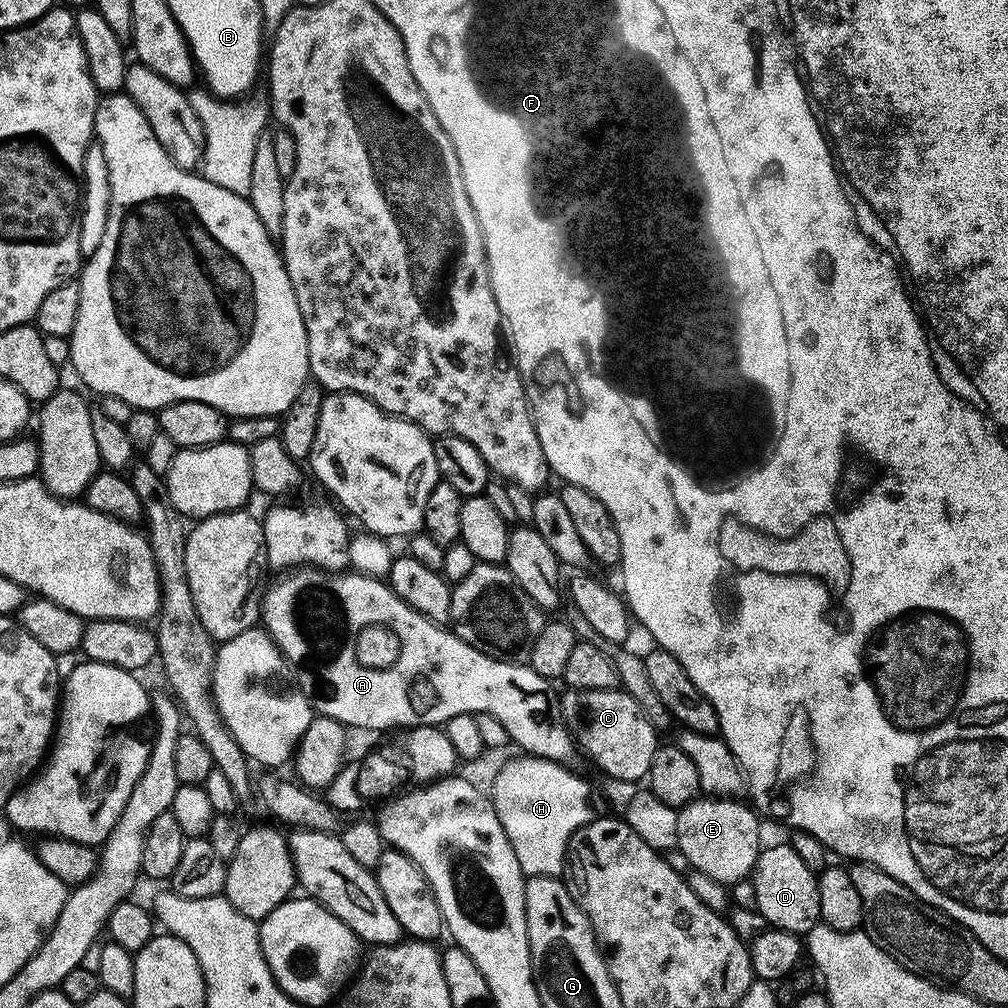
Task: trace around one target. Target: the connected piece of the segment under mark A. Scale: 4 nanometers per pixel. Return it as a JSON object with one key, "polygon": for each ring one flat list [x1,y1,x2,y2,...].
{"polygon":[[297,568,289,571,281,578,277,584,267,585,264,602,262,605,262,627,271,636,272,641,279,646,280,652,289,665,300,671,300,676,304,679,303,687,310,693,314,701,314,708,319,715,329,716,347,726,349,729,369,728,372,732,380,732,383,728,412,728,415,724,436,724,432,726,443,726,450,718,455,716,470,716,477,712,494,714,502,726,506,726,506,734,513,745,517,744,521,753,529,756,537,756,543,760,552,760,555,764,567,765,568,760,572,760,578,753,578,745,570,735,567,727,563,723,548,720,554,712,554,696,552,700,553,685,542,674,538,674,524,662,513,662,510,660,495,660,486,654,482,654,474,646,466,643,462,637,457,636,455,631,449,630,445,625,436,624,433,620,426,619,422,614,415,612,394,590,388,587,383,579,375,580,372,576,363,576,360,570,348,570,343,572,329,572,323,568]]}

